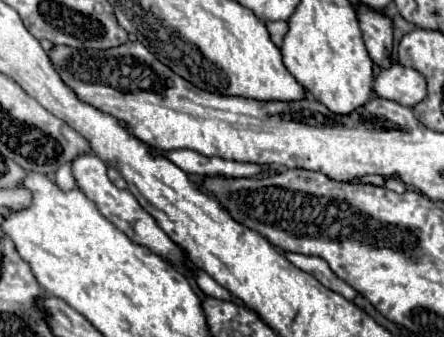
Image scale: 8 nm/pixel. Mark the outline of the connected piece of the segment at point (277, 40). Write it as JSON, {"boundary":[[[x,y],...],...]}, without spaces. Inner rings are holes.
{"boundary":[[[269,21],[265,25],[267,25],[267,31],[271,35],[271,41],[279,47],[283,41],[283,35],[287,33],[287,23],[285,21]]]}

